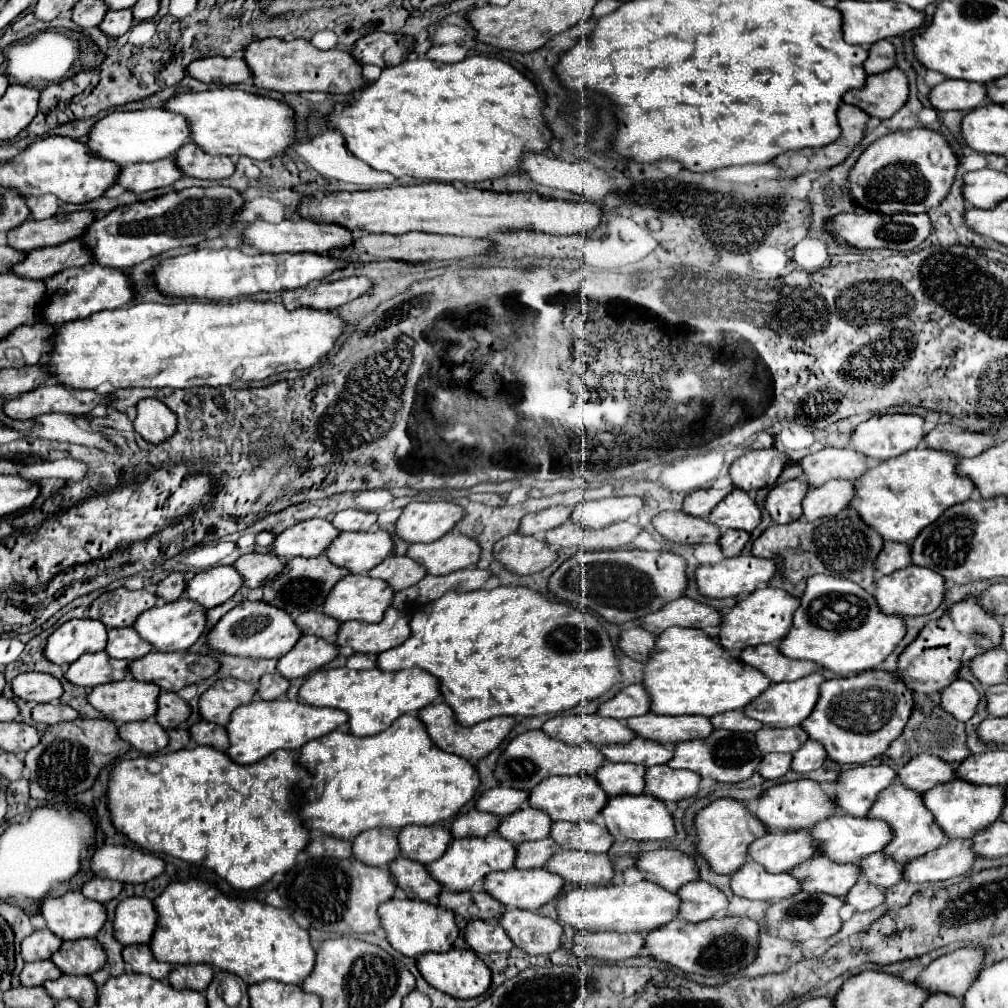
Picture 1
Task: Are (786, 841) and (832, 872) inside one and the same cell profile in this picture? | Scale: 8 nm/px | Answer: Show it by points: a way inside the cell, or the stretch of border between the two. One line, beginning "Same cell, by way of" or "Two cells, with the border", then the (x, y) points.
Two cells, with the border (789, 873), (789, 870), (794, 868), (794, 865), (809, 860), (811, 856), (818, 853)

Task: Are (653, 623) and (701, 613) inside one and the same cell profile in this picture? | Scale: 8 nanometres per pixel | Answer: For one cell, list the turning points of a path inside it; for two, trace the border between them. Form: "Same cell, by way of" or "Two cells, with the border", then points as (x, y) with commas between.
Same cell, by way of (677, 619)

